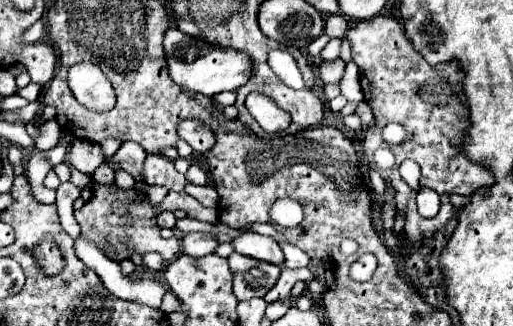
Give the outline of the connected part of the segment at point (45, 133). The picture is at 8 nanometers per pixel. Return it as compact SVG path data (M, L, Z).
M51 119L51 121L43 121L39 127L37 127L37 137L33 139L35 141L35 147L41 149L41 151L47 151L47 149L53 149L57 143L59 143L59 137L61 137L61 125Z

